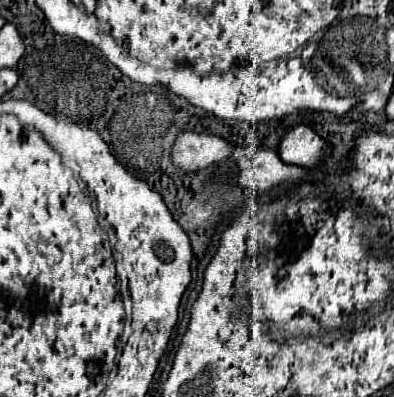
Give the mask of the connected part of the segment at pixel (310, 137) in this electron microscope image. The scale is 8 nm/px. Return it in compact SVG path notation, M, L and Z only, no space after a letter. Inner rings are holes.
M295 126L283 134L277 146L277 154L285 164L295 166L317 166L323 156L329 152L329 146L309 128L309 126Z

